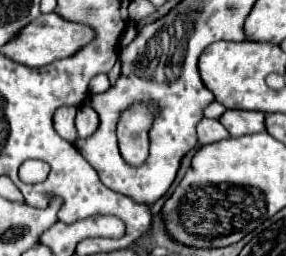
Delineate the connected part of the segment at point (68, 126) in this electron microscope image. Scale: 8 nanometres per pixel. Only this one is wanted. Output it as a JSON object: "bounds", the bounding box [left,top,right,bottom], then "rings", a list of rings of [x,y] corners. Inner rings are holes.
{"bounds":[55,108,77,142],"rings":[[[59,108],[55,112],[55,130],[61,138],[75,142],[77,128],[75,128],[75,108]]]}

